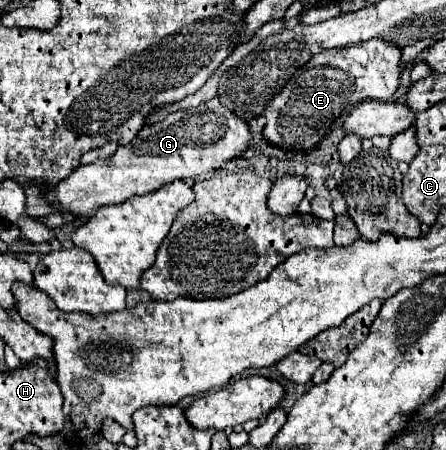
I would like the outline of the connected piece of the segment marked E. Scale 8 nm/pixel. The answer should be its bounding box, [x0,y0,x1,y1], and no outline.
[264,38,402,150]

